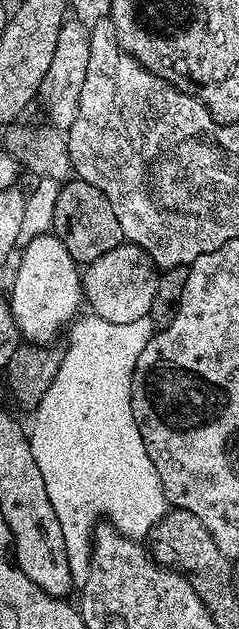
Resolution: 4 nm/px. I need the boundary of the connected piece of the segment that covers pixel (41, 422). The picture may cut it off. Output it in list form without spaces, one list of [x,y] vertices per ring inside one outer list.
[[[81,316],[71,326],[72,334],[66,340],[62,367],[58,367],[50,391],[42,395],[42,403],[38,403],[34,411],[36,418],[32,421],[32,429],[30,425],[34,463],[38,463],[38,471],[42,471],[42,483],[46,483],[50,507],[54,507],[54,515],[58,515],[66,555],[70,559],[89,552],[92,524],[99,517],[105,517],[112,524],[109,526],[124,537],[144,539],[170,509],[162,479],[158,479],[146,443],[142,443],[138,423],[132,418],[132,376],[142,347],[146,347],[152,338],[152,318],[134,319],[134,323],[106,323],[101,317],[87,316]]]

